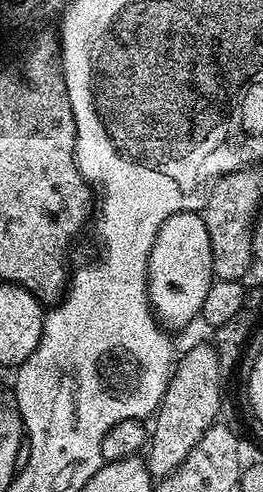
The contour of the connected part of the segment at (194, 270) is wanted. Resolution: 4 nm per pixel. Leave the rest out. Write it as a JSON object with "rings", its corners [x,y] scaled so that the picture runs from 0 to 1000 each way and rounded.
{"rings":[[[760,433],[669,435],[635,445],[605,463],[605,472],[589,480],[589,496],[574,504],[574,520],[567,522],[567,614],[582,620],[582,634],[597,642],[601,654],[646,673],[673,671],[684,663],[715,659],[730,646],[745,648],[760,640],[772,626],[772,610],[787,610],[787,593],[810,581],[817,567],[810,561],[810,522],[802,520],[802,488],[787,480],[787,455],[776,441]]]}

